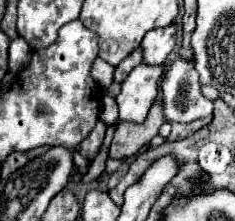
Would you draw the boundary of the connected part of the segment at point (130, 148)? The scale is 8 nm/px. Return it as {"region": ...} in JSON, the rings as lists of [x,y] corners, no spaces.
{"region":[[[158,102],[150,108],[150,112],[142,124],[120,122],[116,126],[114,140],[110,144],[110,158],[116,158],[116,160],[132,158],[144,146],[150,144],[150,140],[158,134],[158,128],[164,122],[166,122],[166,118],[162,118],[162,106],[158,106]]]}

